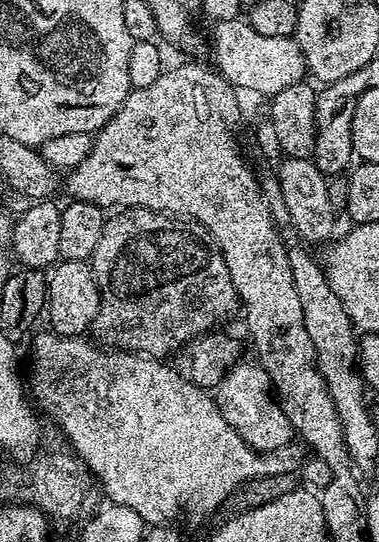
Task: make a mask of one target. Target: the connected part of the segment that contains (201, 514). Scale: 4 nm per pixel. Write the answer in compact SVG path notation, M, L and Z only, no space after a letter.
M33 337L31 339L30 344L32 345L32 373L30 373L30 379L32 383L35 385L36 394L39 395L40 402L44 404L47 411L51 414L55 414L56 418L63 422L64 429L68 432L68 439L66 440L67 445L70 447L71 451L77 455L88 466L90 473L92 473L93 477L95 478L96 482L99 485L99 489L102 491L103 497L107 499L109 503L116 503L118 505L126 505L128 508L132 508L134 512L138 512L138 516L141 517L143 522L146 524L151 524L152 526L166 526L169 524L181 524L180 522L188 521L188 522L200 522L203 518L208 518L211 516L212 513L215 512L217 509L218 511L223 507L225 500L227 500L236 489L243 484L243 482L249 482L251 478L273 478L275 474L287 474L289 472L296 472L303 467L306 461L306 450L303 445L296 444L293 445L291 448L284 448L281 449L279 452L257 452L255 450L251 450L247 444L244 443L242 440L242 436L238 436L238 432L234 432L234 428L230 428L230 424L226 424L226 420L221 416L220 409L216 406L216 399L213 397L211 393L203 386L195 386L193 382L189 382L185 375L181 374L179 370L173 368L171 365L163 366L161 359L156 356L145 356L143 353L135 353L130 358L125 357L123 355L112 355L111 357L107 356L106 354L99 354L96 350L92 350L92 347L84 346L83 343L72 342L68 338L65 338L63 343L57 346L56 354L64 360L64 368L53 364L50 361L50 356L48 352L52 350L51 345L46 343L43 339L37 339Z

